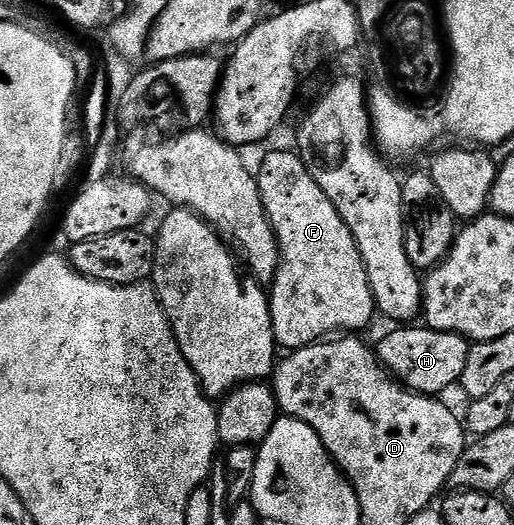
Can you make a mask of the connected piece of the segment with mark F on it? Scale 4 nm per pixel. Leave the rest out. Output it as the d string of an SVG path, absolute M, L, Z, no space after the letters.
M290 150L271 151L262 160L261 167L256 167L255 177L263 208L281 249L281 263L268 291L273 335L278 347L292 352L320 342L334 332L361 332L357 330L363 329L372 320L375 307L367 268L363 264L363 256L359 256L359 248L355 244L355 236L351 236L351 228L343 224L343 216L339 216L335 204L327 200L327 192L319 188L315 176L311 176L300 153Z

